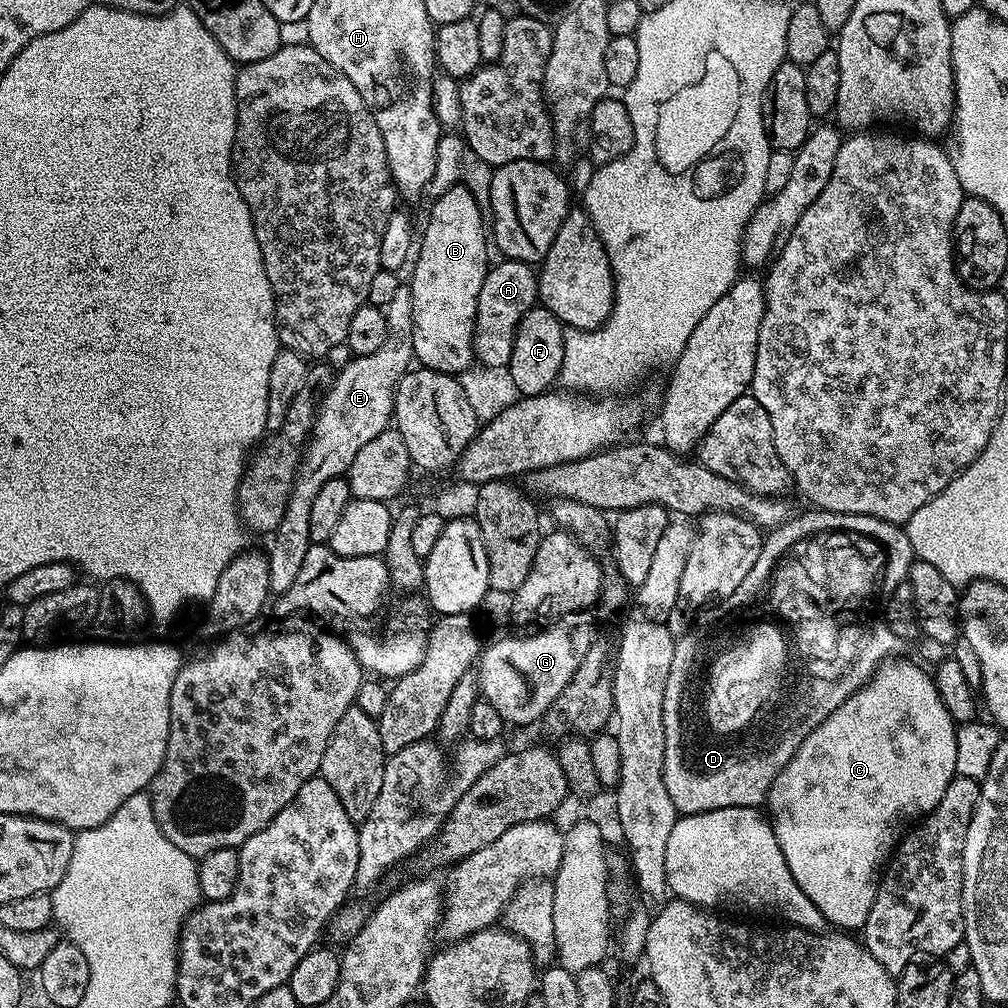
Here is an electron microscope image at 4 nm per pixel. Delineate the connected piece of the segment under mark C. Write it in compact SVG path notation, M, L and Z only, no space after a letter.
M892 660L889 664L882 666L880 664L872 673L870 681L852 696L846 698L842 705L838 706L820 726L814 729L801 742L800 748L793 751L788 763L775 774L766 804L767 807L772 807L770 819L774 834L778 838L778 846L782 846L782 854L786 854L786 866L790 866L790 874L794 874L794 882L798 882L806 898L810 898L810 902L814 902L814 906L822 910L825 921L837 929L863 929L866 918L870 914L870 906L874 906L878 873L885 861L891 857L898 843L898 837L905 831L904 820L915 821L917 818L923 818L934 810L934 806L938 806L938 802L942 802L942 794L946 794L946 786L952 781L953 776L957 775L955 766L957 727L958 724L943 704L933 673L919 668L912 660Z

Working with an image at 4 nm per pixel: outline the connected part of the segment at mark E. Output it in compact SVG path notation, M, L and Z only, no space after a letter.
M401 282L396 293L390 298L390 302L384 305L384 313L387 320L387 338L382 342L378 350L372 354L355 356L346 367L337 371L328 390L323 393L317 405L312 430L309 433L308 443L302 452L302 459L298 469L298 475L293 480L290 498L287 500L287 510L282 516L279 526L272 533L271 544L266 549L266 557L269 564L269 586L271 593L280 595L294 584L298 578L299 567L306 558L306 551L312 543L310 538L310 509L314 497L325 485L326 480L334 476L345 475L354 457L366 446L369 440L376 438L378 434L387 431L391 425L394 412L394 398L397 384L413 365L413 294L409 283Z

